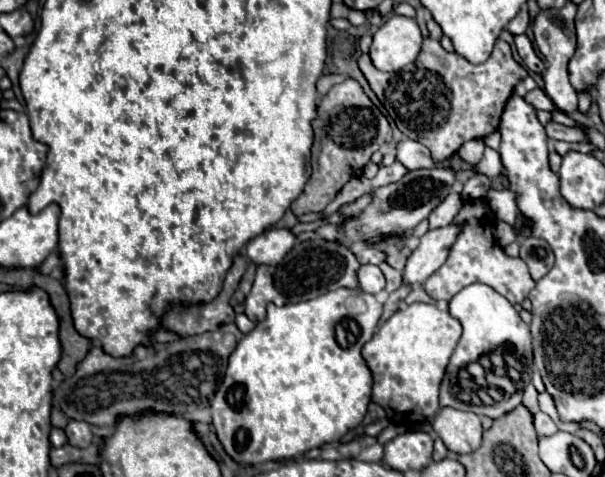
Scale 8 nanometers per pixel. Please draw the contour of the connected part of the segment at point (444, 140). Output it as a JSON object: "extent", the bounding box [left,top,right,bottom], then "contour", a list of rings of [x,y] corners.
{"extent":[358,37,528,163],"contour":[[[426,37],[418,59],[398,73],[378,71],[366,55],[358,59],[358,67],[396,127],[408,139],[424,143],[436,163],[452,157],[462,143],[494,133],[508,97],[528,75],[528,71],[514,61],[510,45],[502,39],[496,41],[490,59],[480,65],[466,61],[458,53],[446,53],[438,41]]]}

